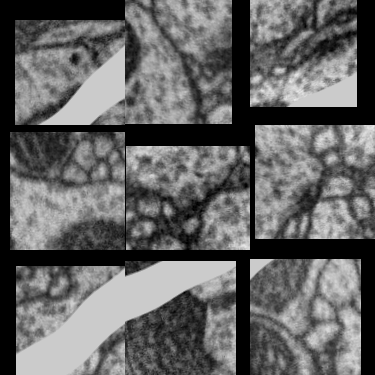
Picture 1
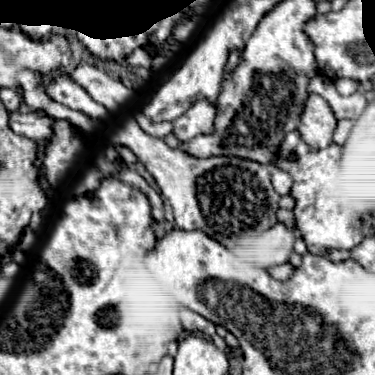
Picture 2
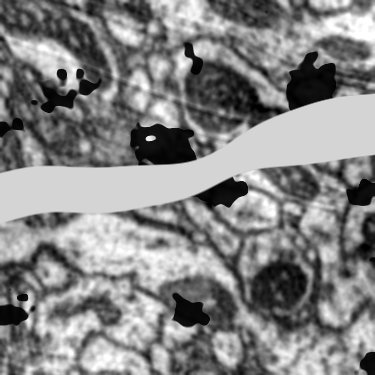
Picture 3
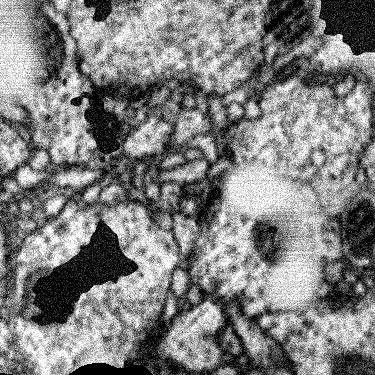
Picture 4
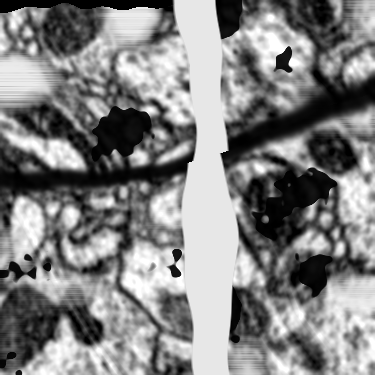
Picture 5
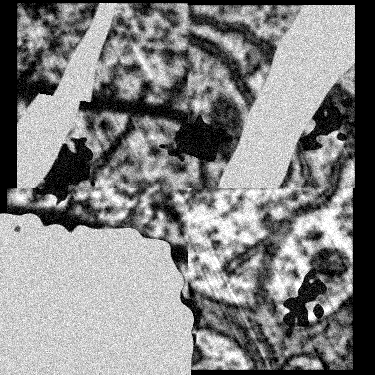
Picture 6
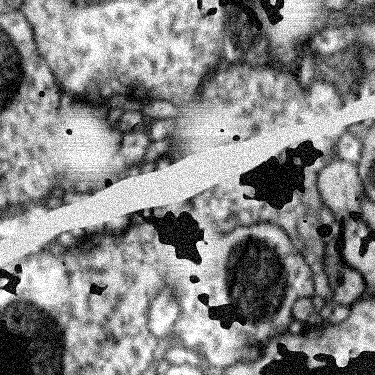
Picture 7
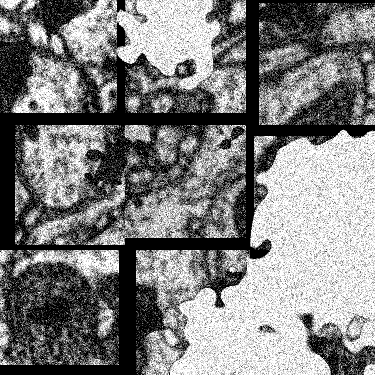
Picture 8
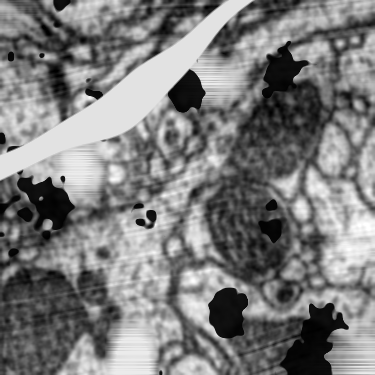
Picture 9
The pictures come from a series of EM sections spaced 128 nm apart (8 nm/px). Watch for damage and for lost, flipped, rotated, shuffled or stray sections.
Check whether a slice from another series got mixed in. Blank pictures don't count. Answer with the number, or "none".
6

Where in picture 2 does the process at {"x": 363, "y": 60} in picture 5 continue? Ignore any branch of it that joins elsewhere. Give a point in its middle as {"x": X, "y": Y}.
{"x": 257, "y": 110}

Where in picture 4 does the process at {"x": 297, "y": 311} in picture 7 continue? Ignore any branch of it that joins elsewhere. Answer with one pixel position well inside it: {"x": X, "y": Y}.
{"x": 335, "y": 272}

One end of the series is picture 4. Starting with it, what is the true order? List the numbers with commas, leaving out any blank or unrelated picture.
4, 7, 1, 8, 9, 2, 5, 3

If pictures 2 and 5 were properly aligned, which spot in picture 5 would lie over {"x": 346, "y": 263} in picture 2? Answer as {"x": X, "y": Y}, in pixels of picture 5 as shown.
{"x": 372, "y": 273}

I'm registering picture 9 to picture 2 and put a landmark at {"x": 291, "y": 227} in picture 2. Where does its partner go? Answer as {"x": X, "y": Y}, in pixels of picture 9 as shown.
{"x": 302, "y": 255}

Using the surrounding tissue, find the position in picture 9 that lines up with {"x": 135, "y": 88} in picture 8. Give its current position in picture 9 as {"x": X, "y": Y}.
{"x": 104, "y": 68}

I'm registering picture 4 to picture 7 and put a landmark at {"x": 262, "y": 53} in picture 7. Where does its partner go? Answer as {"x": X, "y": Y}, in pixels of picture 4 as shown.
{"x": 307, "y": 44}

